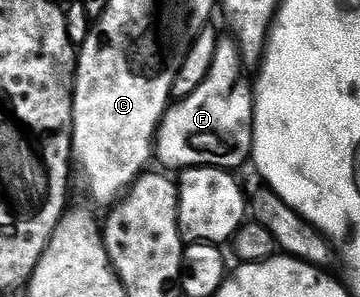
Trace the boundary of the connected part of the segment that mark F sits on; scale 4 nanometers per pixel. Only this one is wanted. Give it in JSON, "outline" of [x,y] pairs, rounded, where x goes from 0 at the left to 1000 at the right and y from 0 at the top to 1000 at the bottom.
{"outline":[[[611,121],[581,253],[569,253],[558,293],[467,350],[442,411],[425,515],[436,542],[442,529],[456,572],[506,576],[547,556],[589,556],[594,569],[664,576],[683,542],[689,552],[708,465],[708,320],[700,276],[686,276],[675,242],[681,222],[664,195],[661,155],[639,121]]]}

